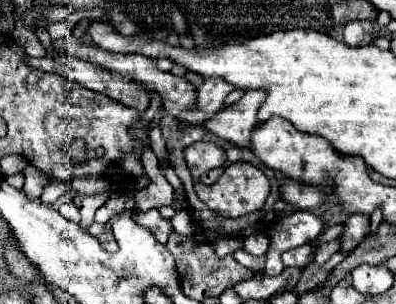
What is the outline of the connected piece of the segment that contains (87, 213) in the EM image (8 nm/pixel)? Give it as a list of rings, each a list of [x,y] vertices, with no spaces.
[[[96,193],[96,195],[74,195],[74,203],[80,209],[82,215],[82,227],[86,229],[88,225],[94,223],[94,213],[110,199],[110,193]]]

